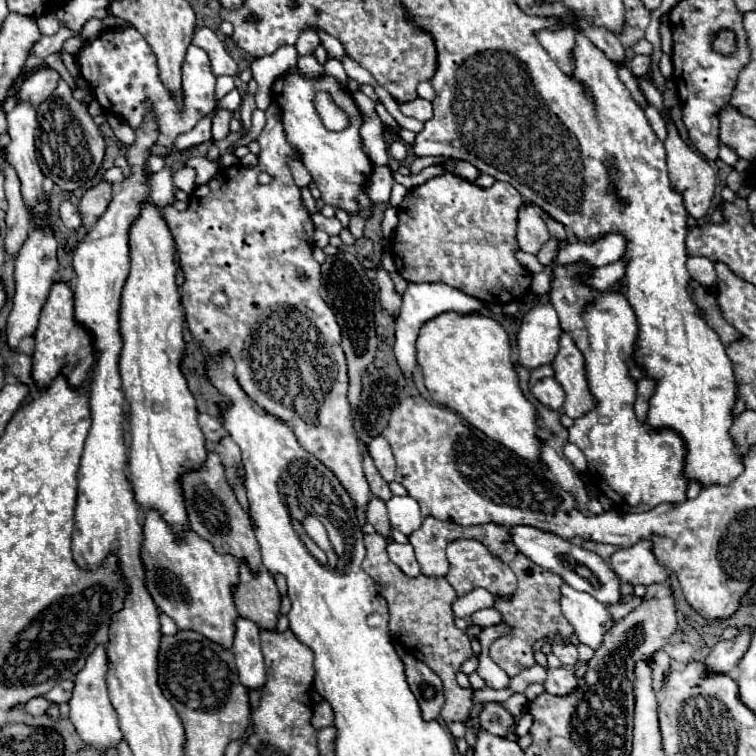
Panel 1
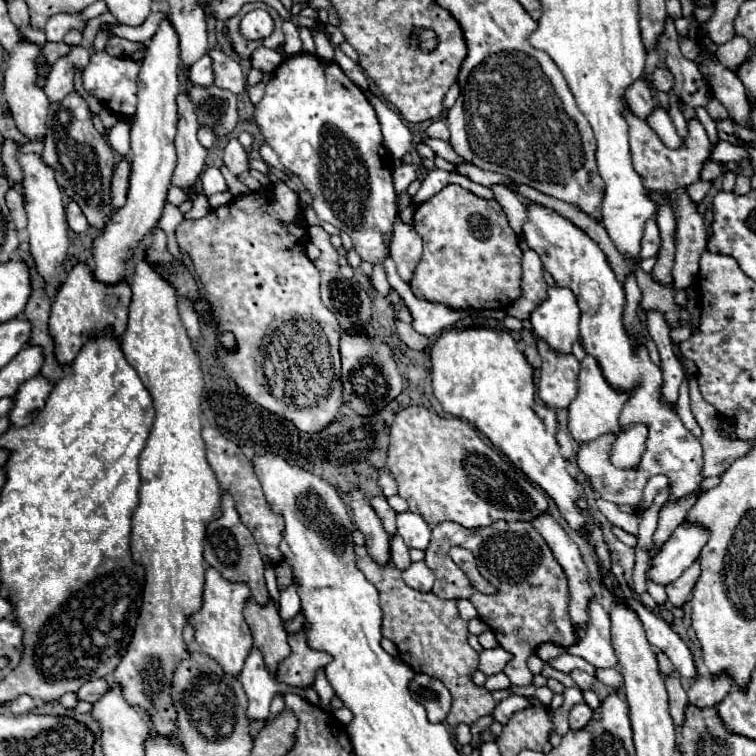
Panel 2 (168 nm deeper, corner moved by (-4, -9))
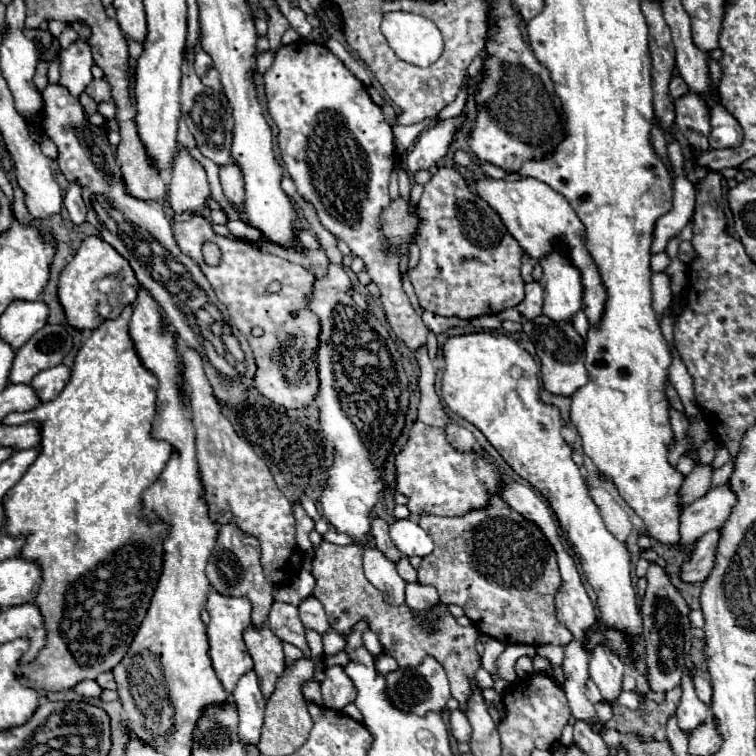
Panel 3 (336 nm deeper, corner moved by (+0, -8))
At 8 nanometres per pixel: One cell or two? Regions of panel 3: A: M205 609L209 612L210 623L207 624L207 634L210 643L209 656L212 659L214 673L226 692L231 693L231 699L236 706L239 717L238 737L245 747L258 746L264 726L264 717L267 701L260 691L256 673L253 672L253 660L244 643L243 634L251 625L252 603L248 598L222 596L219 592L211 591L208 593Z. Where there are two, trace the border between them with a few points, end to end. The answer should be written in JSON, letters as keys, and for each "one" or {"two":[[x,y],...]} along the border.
{"A":{"two":[[252,671],[247,671],[239,679],[231,692]]}}

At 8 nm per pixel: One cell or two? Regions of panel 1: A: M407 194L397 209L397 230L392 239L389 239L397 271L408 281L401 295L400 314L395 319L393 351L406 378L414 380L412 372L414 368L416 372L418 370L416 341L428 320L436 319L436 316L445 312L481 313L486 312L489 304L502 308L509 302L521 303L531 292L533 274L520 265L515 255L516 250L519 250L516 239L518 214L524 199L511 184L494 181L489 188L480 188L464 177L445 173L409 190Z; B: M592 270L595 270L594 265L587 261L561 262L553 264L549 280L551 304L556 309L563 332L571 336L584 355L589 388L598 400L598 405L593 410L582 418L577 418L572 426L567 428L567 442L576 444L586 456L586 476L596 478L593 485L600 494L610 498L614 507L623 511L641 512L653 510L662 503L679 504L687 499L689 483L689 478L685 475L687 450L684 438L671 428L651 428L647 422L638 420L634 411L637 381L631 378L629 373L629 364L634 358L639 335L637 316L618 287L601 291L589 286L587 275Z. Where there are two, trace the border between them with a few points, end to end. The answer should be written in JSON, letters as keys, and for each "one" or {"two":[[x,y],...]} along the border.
{"A":{"two":[[408,283],[423,281],[447,283],[481,299],[487,304]]},"B":"one"}

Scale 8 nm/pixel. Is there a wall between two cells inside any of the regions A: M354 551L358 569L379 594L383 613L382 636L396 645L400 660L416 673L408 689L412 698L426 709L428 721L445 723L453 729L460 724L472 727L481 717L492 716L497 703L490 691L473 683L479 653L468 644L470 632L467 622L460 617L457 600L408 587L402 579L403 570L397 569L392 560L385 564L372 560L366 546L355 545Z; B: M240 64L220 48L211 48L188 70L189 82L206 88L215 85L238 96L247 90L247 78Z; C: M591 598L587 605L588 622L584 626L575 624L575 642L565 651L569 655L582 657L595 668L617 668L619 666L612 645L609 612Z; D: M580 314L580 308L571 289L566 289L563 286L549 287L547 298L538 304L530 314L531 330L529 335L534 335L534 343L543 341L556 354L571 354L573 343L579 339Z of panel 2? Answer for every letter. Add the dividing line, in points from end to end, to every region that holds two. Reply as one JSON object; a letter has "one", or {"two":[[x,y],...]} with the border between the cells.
{"A":{"two":[[416,673],[423,672],[434,676],[446,687],[450,694],[451,703],[444,722]]},"B":{"two":[[207,53],[212,62],[213,84]]},"C":"one","D":"one"}

